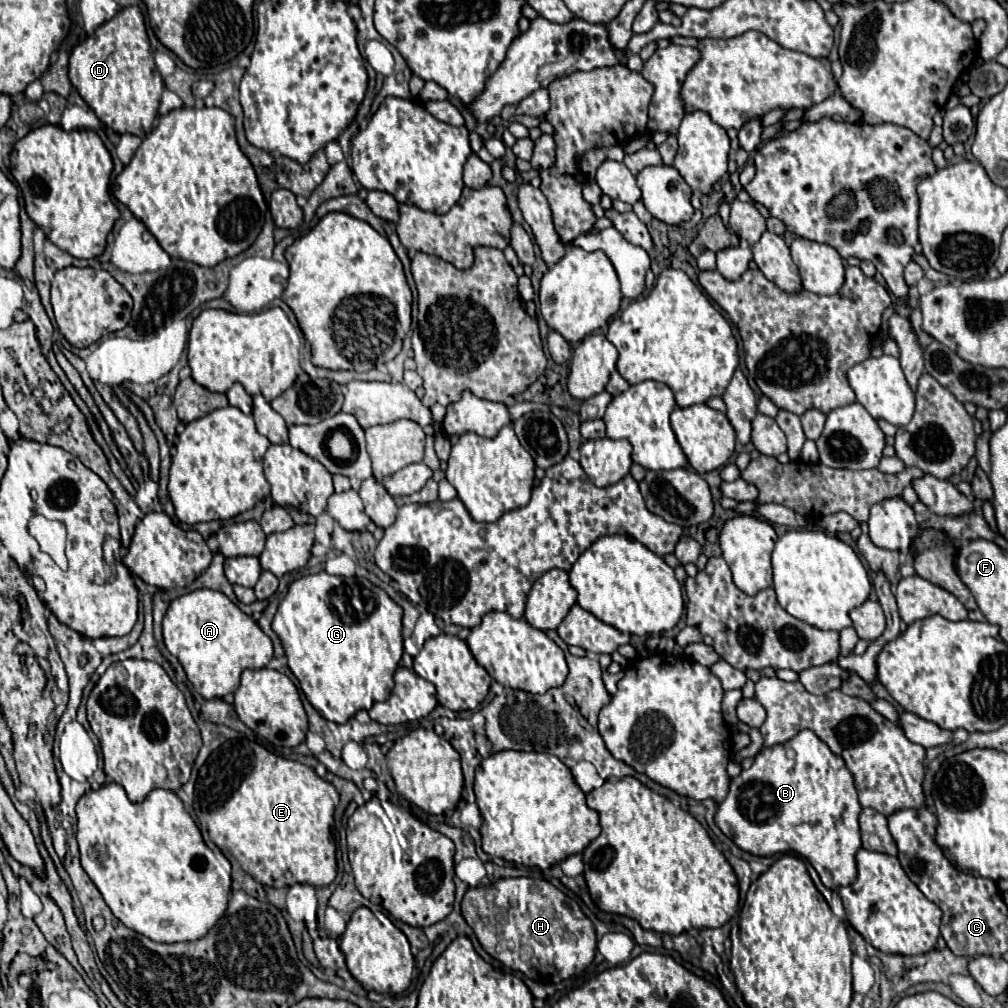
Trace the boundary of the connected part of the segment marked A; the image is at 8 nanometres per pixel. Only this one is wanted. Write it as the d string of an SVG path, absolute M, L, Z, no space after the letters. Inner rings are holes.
M194 590L190 594L184 594L176 598L164 616L164 644L172 656L180 660L180 664L186 670L188 680L192 682L194 690L206 698L222 698L226 694L232 694L240 686L240 674L246 668L264 668L272 658L272 642L270 638L260 630L260 626L246 616L232 600L228 600L224 594L216 590Z

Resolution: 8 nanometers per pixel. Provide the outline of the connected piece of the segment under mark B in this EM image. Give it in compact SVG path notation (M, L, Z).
M802 730L792 740L764 748L748 770L742 770L730 782L728 796L720 802L716 812L716 826L742 850L756 856L772 854L798 854L806 858L818 872L822 884L830 890L850 886L856 880L856 852L860 842L860 802L854 788L854 778L838 754L832 754L824 742L812 730Z

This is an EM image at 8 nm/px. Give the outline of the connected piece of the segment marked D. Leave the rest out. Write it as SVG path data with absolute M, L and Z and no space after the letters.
M138 6L122 8L72 50L70 82L96 116L114 132L144 138L152 130L164 82L154 66L144 16Z

